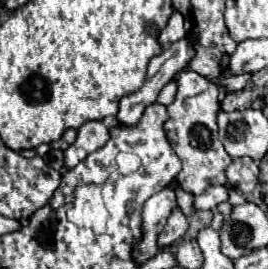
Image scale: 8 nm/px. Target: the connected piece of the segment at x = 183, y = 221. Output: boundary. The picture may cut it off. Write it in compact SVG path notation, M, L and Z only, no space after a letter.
M179 208L173 210L171 216L169 216L169 220L167 220L167 224L165 224L165 228L163 228L163 232L157 238L159 248L167 248L173 242L181 240L183 234L187 232L187 228L189 228L189 224L187 224L187 218L183 216L183 212Z

